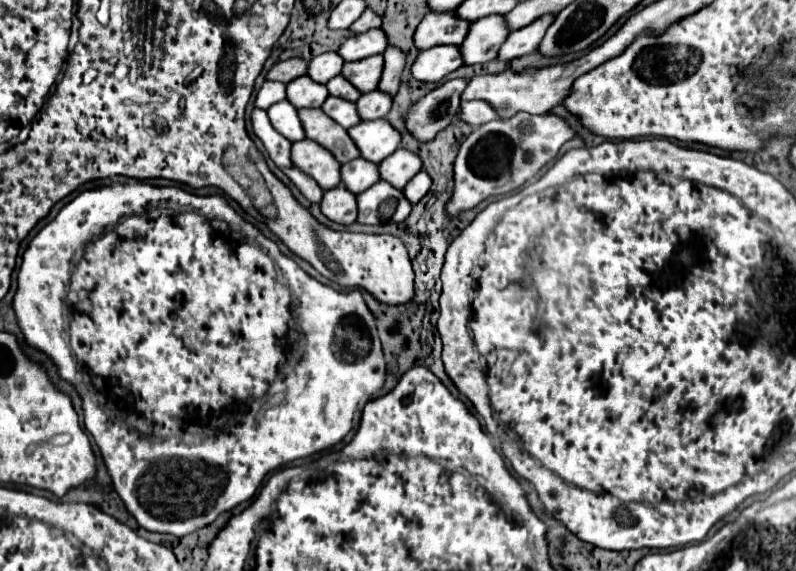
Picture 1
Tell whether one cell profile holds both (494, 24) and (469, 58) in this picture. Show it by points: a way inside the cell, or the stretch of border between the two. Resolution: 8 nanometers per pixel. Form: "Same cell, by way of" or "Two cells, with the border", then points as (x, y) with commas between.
Same cell, by way of (474, 37)

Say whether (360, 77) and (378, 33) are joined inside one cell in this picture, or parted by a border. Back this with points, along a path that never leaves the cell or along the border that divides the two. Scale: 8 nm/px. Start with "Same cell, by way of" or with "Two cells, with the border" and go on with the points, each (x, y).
Two cells, with the border (345, 62), (363, 60), (364, 58), (369, 58), (375, 55), (383, 54)

